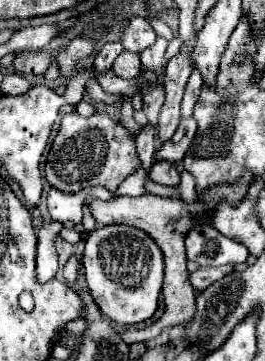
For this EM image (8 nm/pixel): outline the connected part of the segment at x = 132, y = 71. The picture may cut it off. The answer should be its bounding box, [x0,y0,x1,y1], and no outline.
[111,51,139,79]

